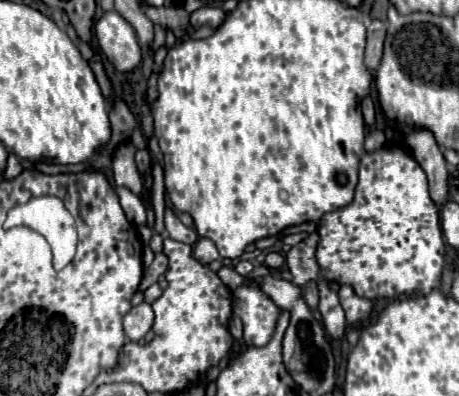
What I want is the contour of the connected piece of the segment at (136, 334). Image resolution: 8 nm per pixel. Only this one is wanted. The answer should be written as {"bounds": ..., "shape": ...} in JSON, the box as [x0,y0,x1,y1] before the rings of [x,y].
{"bounds":[123,302,153,342],"shape":[[[141,302],[139,306],[131,308],[129,314],[123,318],[123,332],[129,340],[137,342],[141,340],[153,326],[153,310],[147,302]]]}

